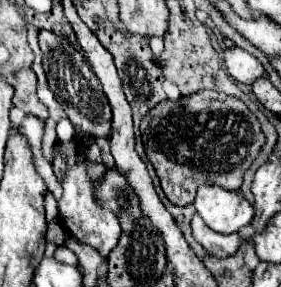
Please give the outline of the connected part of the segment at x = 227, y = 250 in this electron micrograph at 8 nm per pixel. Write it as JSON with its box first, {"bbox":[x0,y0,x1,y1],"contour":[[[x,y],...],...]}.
{"bbox":[192,214,240,258],"contour":[[[194,214],[194,218],[192,218],[192,234],[206,248],[206,252],[216,256],[216,258],[228,258],[240,246],[240,236],[238,234],[230,234],[230,236],[218,234],[218,232],[210,230],[198,214]]]}

